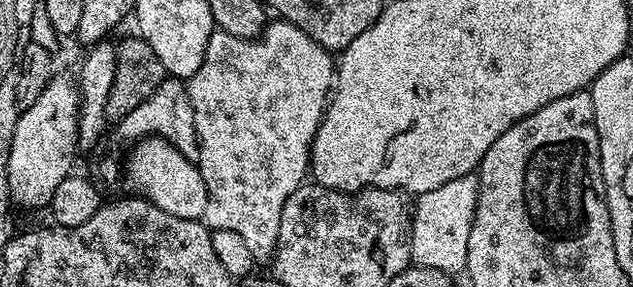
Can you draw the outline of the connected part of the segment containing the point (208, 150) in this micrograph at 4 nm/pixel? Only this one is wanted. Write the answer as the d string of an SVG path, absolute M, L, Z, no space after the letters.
M272 20L264 27L264 33L257 38L240 39L238 36L230 36L228 32L213 29L210 40L206 44L206 56L202 60L202 68L194 72L194 76L187 79L188 95L194 108L194 128L198 139L198 165L202 180L206 180L206 208L202 219L205 226L213 232L229 230L240 237L242 245L248 249L248 254L258 261L267 263L276 250L278 240L278 224L282 220L282 208L286 200L298 187L305 185L310 174L310 159L312 156L312 141L316 135L316 129L324 119L326 103L330 98L330 91L334 86L334 58L328 49L318 44L302 28L283 20Z

